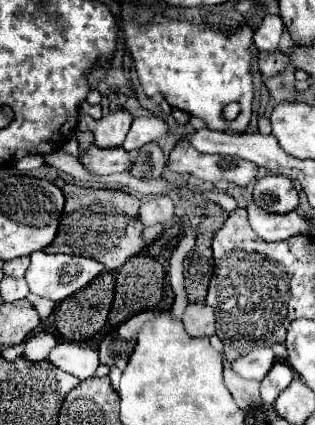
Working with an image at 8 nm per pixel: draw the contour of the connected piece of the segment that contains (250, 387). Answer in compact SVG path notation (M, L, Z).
M231 367L223 369L225 385L231 391L235 403L239 409L249 409L249 407L259 407L261 397L259 397L259 383L257 381L247 381L239 377Z

